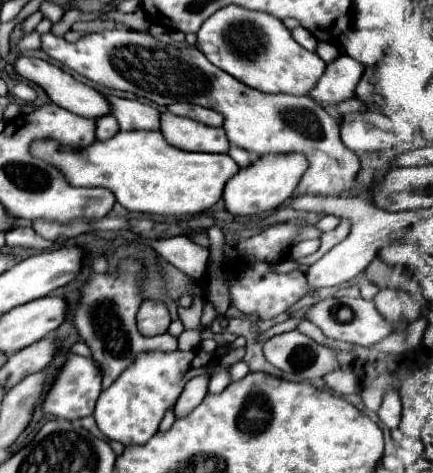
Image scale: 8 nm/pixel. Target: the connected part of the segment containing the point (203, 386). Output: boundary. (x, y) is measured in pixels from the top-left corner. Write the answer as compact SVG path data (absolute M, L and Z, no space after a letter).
M197 376L185 386L183 394L175 404L175 418L187 416L197 404L201 404L201 400L207 394L207 384L209 384L209 376Z

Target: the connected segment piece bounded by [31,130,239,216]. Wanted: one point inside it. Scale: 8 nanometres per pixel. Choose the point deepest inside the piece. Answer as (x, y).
(147, 175)

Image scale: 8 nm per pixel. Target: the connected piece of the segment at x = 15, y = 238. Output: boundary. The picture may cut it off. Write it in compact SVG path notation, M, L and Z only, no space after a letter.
M15 228L5 234L7 246L11 248L25 248L25 250L47 250L47 246L53 246L53 240L41 238L33 228Z

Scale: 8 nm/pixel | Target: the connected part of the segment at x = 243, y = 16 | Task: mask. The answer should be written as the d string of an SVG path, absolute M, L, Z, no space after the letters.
M225 6L205 20L195 44L215 66L261 92L309 94L325 72L325 62L317 52L305 50L293 40L285 24L267 12Z

